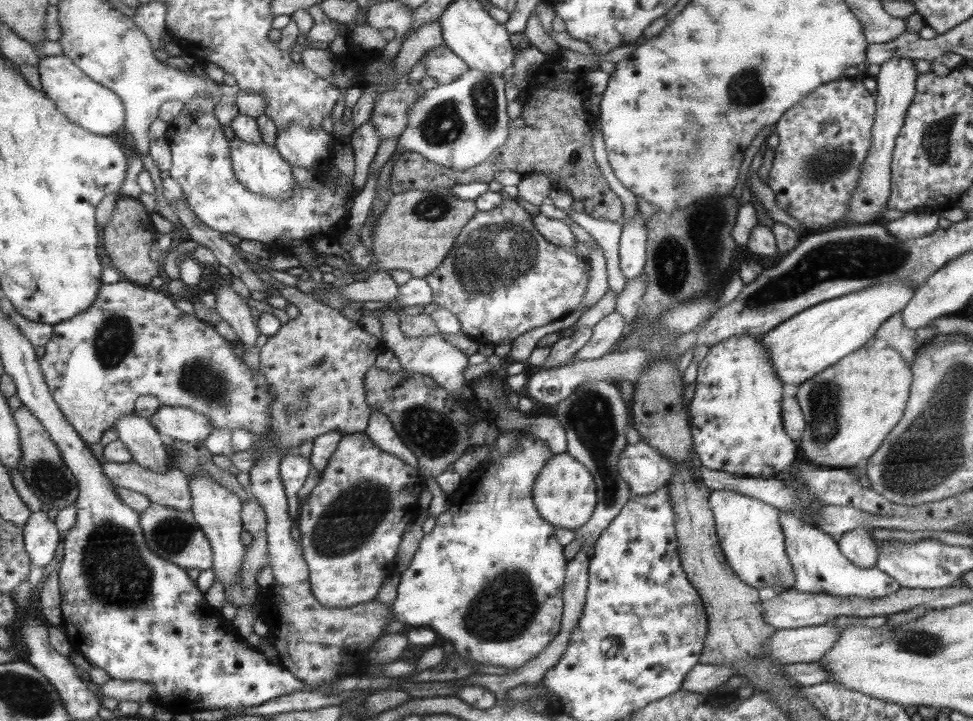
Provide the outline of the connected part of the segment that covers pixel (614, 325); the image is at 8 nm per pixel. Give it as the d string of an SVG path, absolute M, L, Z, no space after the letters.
M615 311L603 316L593 326L590 340L577 353L573 353L566 363L577 362L577 360L591 360L603 356L627 332L624 327L623 317Z

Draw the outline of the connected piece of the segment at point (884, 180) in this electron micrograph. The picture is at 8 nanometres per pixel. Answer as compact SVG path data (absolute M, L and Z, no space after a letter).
M889 58L884 64L879 65L878 73L873 77L877 83L875 88L877 111L874 113L874 124L871 128L871 145L861 164L863 168L859 170L859 180L855 184L855 190L849 196L847 212L839 222L833 224L831 229L878 222L879 215L883 212L887 199L890 198L891 159L894 154L895 139L902 130L906 111L914 98L916 77L917 72L910 58Z

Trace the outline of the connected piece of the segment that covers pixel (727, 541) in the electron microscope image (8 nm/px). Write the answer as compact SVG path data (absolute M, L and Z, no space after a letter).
M710 490L708 500L714 515L714 528L718 532L718 544L727 564L743 584L757 591L769 586L793 589L795 577L785 551L785 537L779 524L780 511L771 504L731 490Z

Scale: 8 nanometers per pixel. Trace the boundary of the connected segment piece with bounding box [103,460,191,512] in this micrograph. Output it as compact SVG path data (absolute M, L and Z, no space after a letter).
M103 460L105 475L117 487L134 490L167 508L175 508L177 512L185 512L191 507L188 478L177 468L167 473L155 473L134 461L119 464Z

